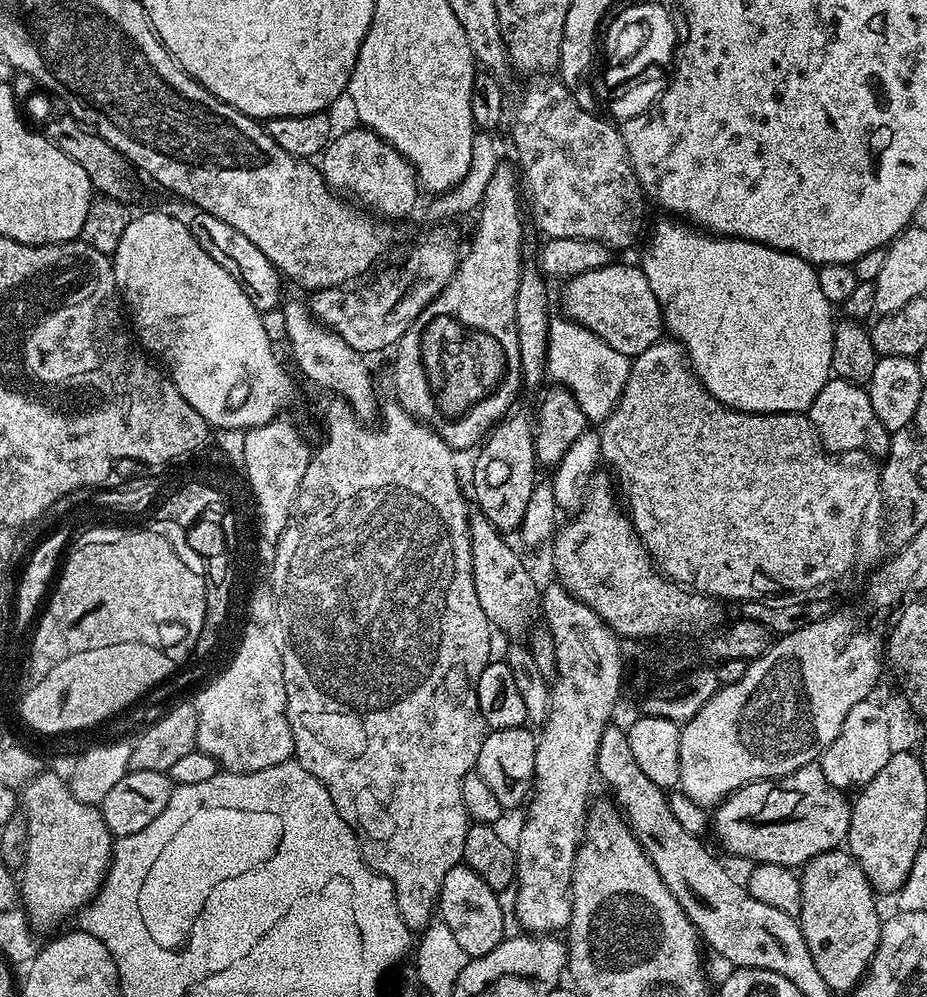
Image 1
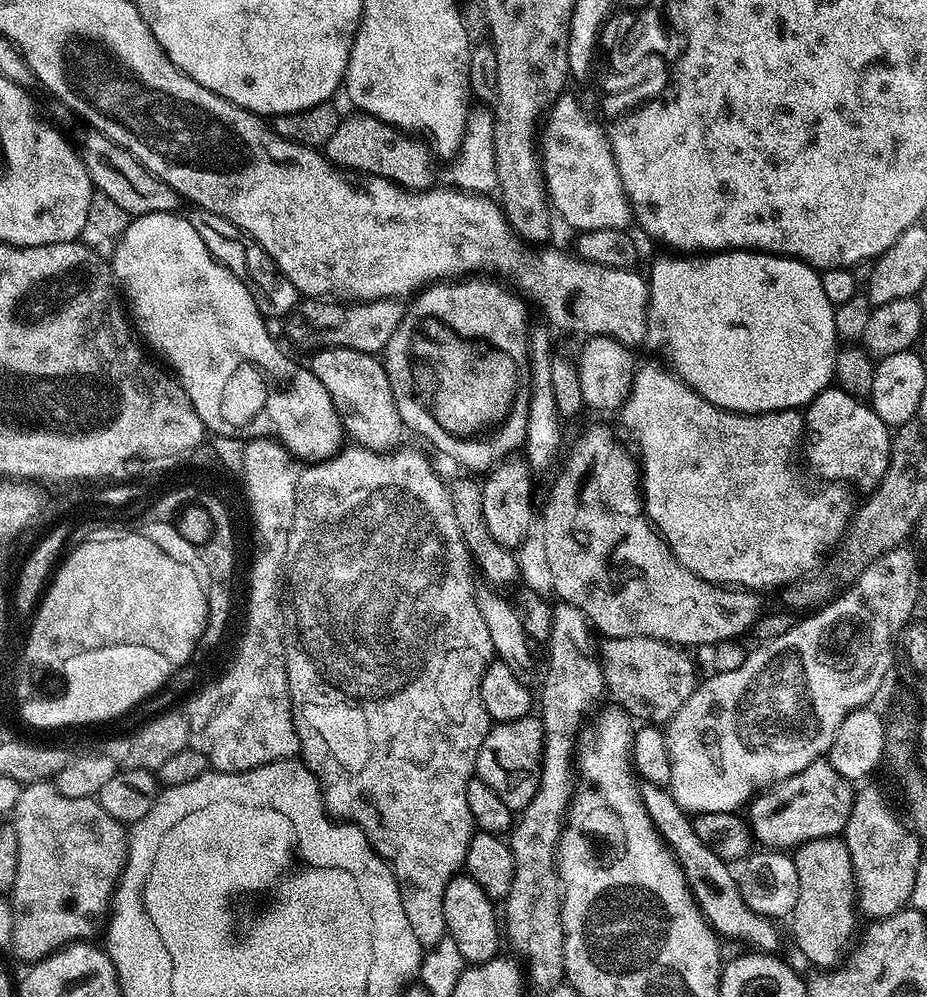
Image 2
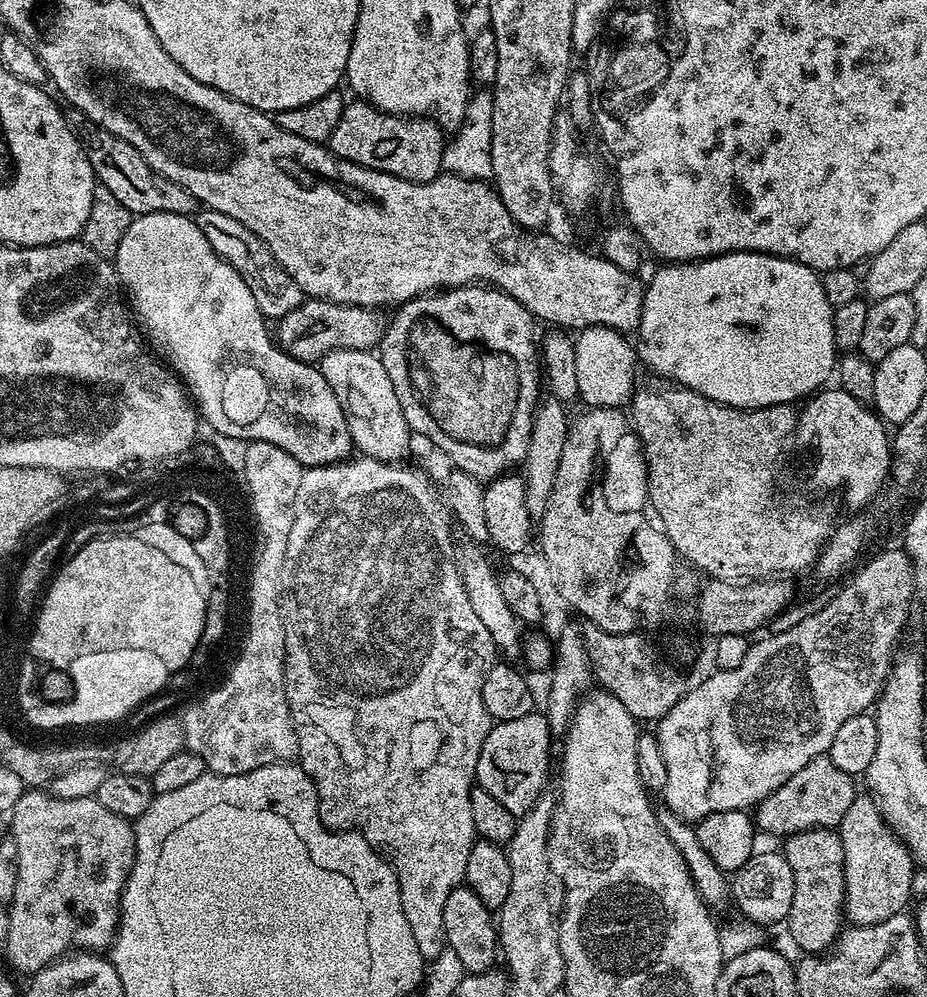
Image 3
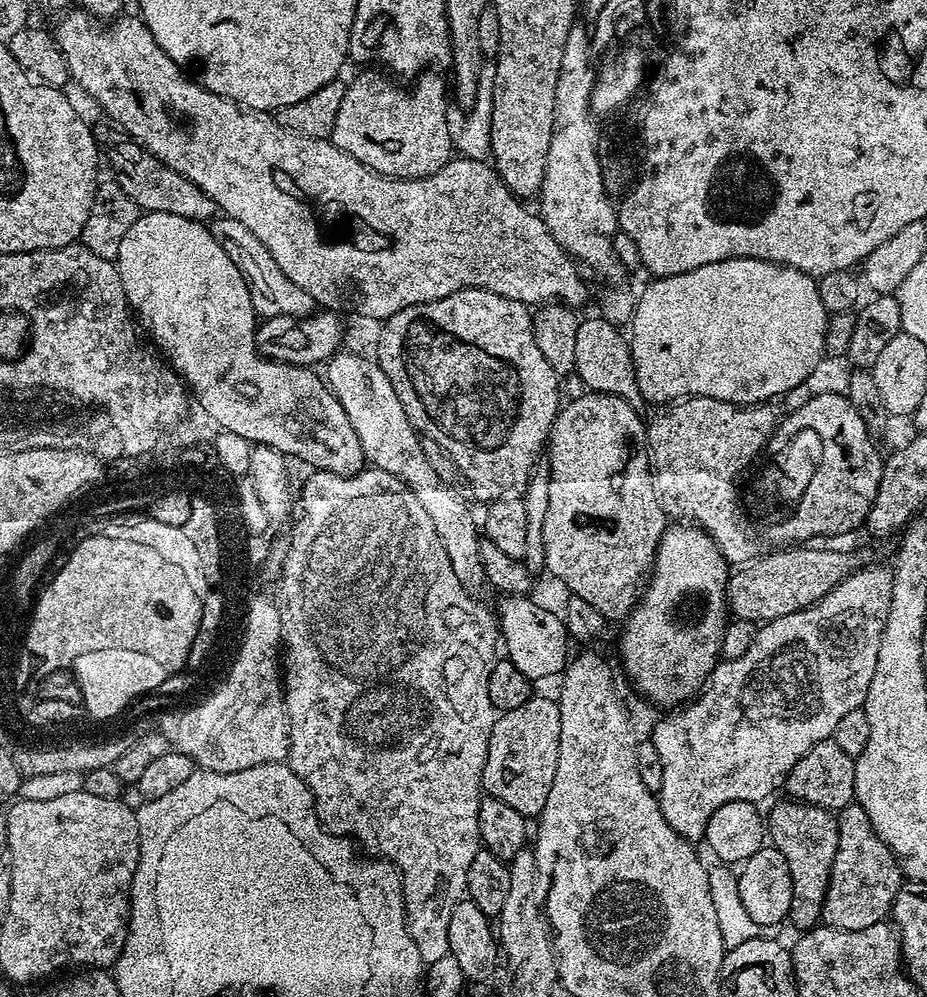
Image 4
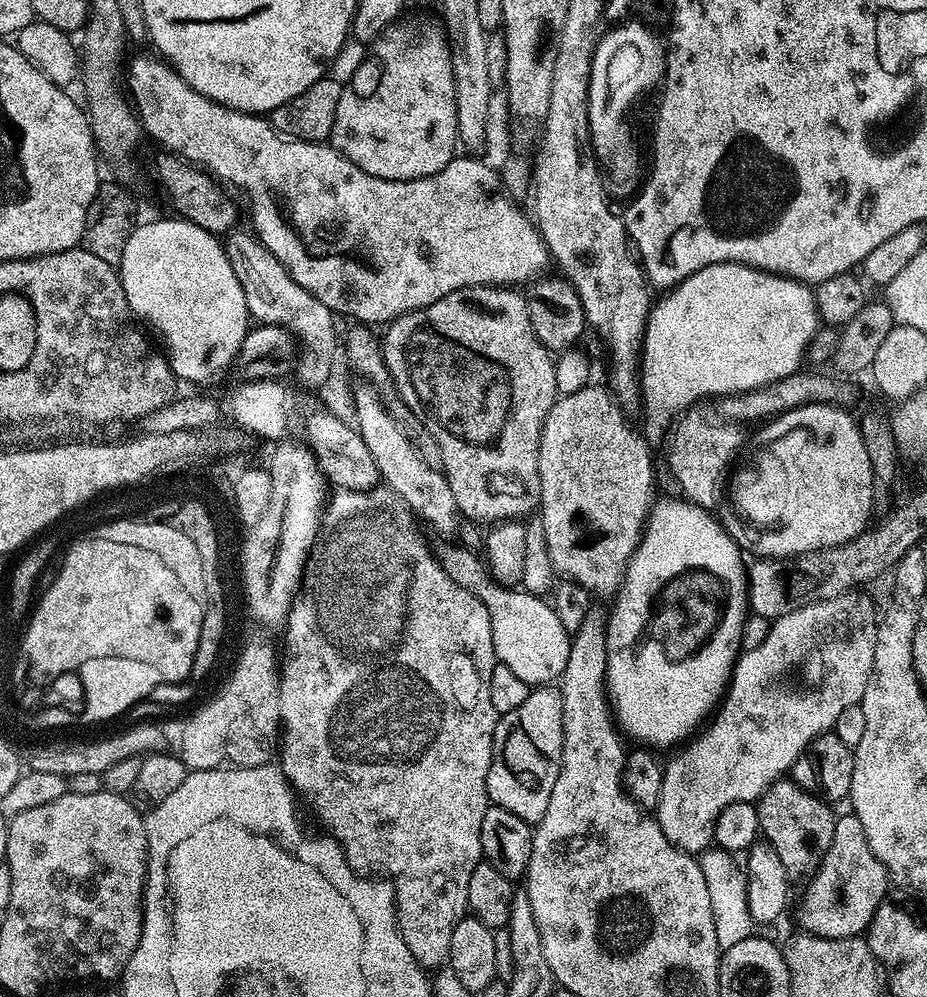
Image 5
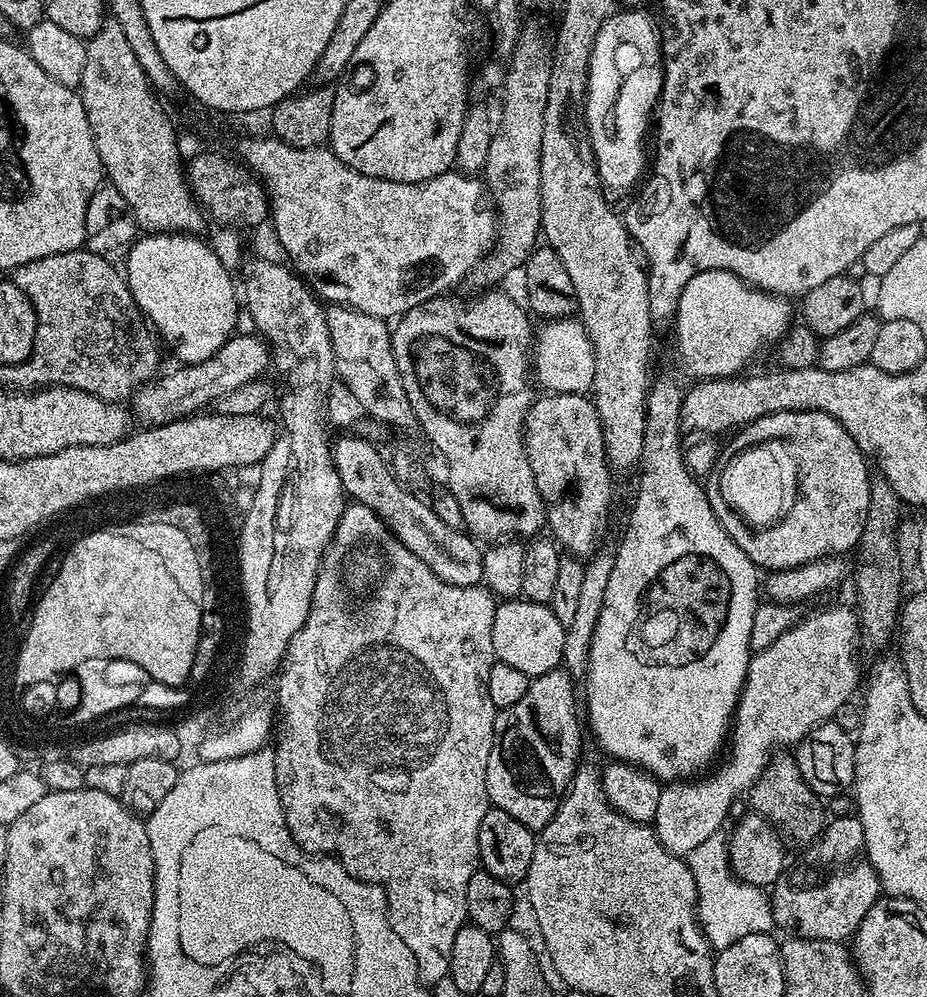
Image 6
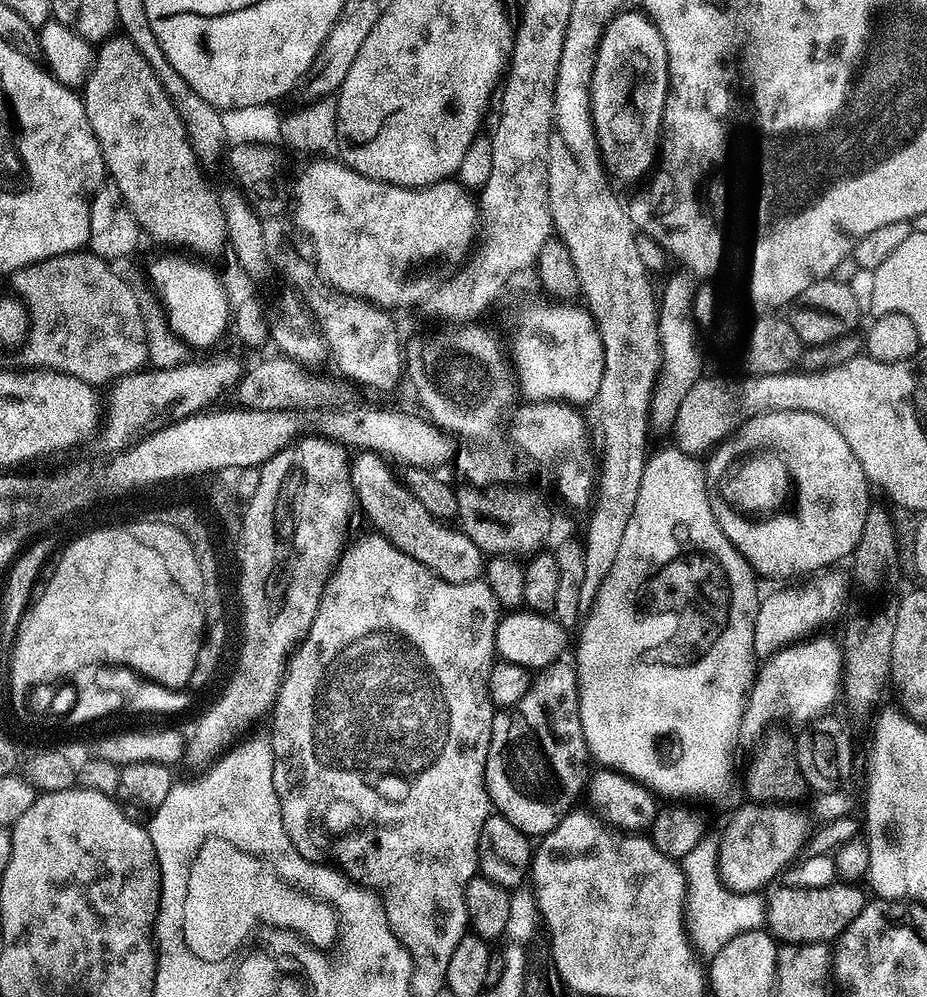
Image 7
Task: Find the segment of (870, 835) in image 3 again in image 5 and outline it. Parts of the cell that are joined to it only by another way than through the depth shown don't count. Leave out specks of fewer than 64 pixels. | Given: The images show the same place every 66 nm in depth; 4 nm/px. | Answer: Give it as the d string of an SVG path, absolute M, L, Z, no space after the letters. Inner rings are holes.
M854 814L847 815L837 815L834 842L830 842L823 862L807 881L808 889L800 900L801 929L810 936L850 938L867 933L878 906L889 895L886 866L870 850L862 822Z

